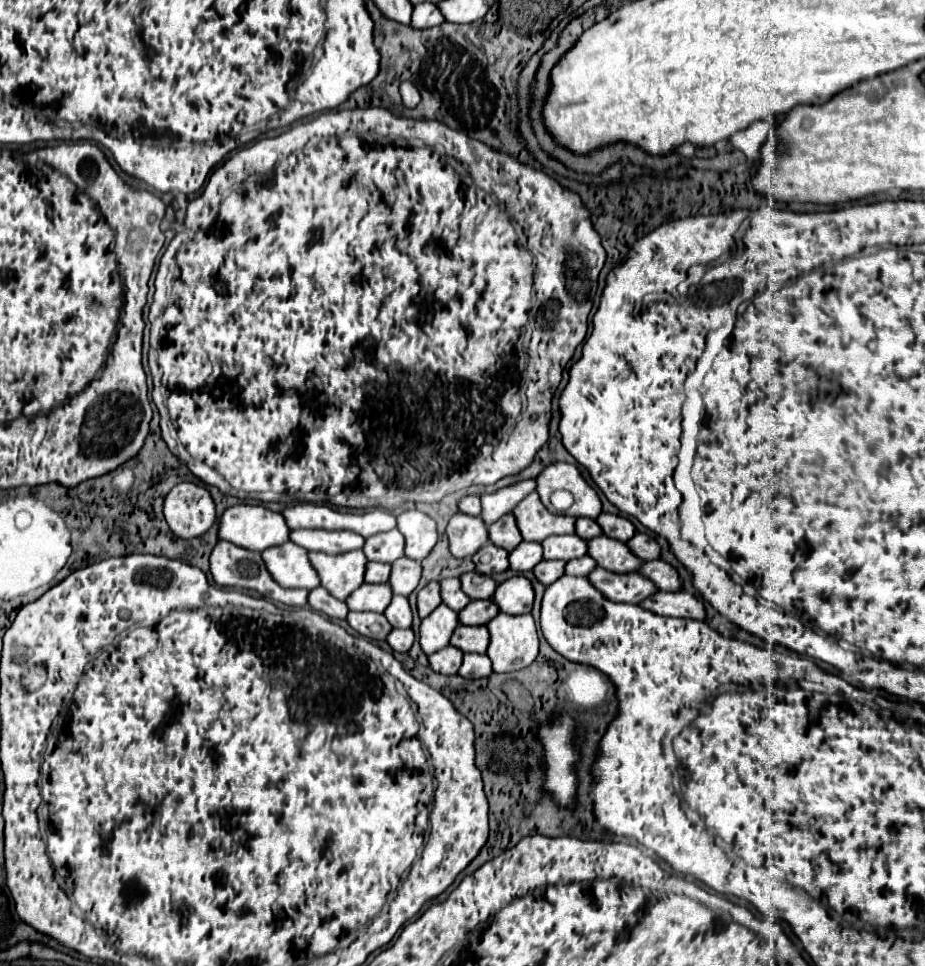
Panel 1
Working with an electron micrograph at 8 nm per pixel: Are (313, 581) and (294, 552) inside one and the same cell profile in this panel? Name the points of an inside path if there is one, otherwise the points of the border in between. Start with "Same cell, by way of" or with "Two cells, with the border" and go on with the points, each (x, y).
Same cell, by way of (302, 567)

